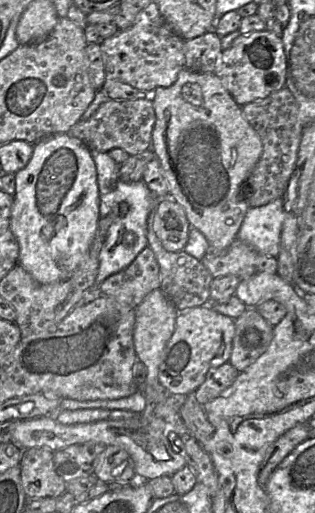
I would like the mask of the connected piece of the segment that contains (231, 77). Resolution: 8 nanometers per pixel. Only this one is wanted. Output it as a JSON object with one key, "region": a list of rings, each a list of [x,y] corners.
{"region":[[[270,30],[241,34],[229,49],[223,50],[215,71],[224,88],[231,94],[235,102],[241,107],[258,99],[268,97],[271,93],[286,87],[287,61],[281,37]]]}

